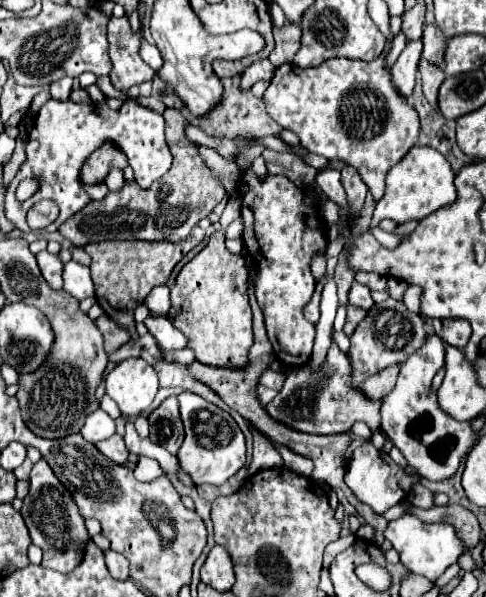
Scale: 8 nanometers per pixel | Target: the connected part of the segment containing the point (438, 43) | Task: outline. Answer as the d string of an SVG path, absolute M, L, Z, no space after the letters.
M426 26L424 34L422 34L422 42L424 42L422 58L436 64L436 66L442 66L444 50L446 50L446 38L438 30L438 26Z

